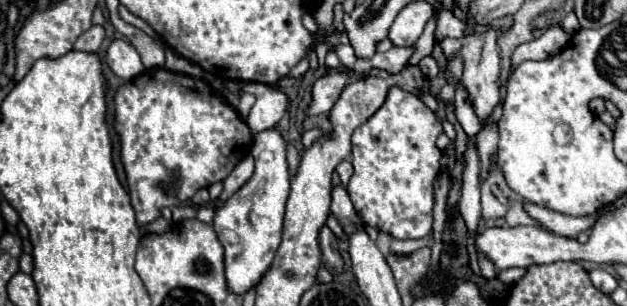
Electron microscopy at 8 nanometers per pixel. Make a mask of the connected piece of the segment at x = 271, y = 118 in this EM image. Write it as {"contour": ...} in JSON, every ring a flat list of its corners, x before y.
{"contour":[[239,83,241,93,253,93,257,97,255,105,251,107,249,113,249,129,251,133,261,133,265,129,271,129,285,113,287,109,287,95,281,93,279,89,267,87,263,83]]}

